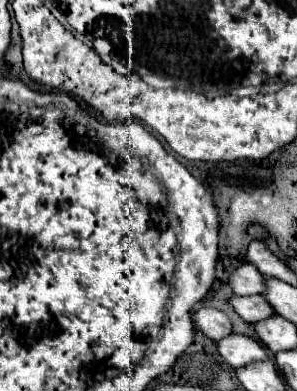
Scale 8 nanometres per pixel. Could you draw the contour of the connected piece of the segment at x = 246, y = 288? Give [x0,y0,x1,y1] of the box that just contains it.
[229,263,267,295]

